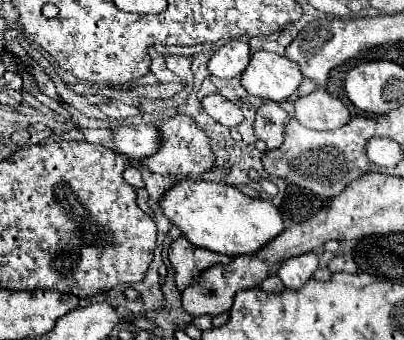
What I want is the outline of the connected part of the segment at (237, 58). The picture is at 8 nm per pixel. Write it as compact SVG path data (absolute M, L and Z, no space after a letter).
M233 39L211 55L207 69L213 77L233 79L243 73L247 63L249 63L249 45L245 41Z

